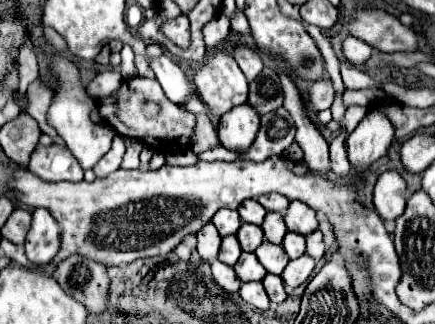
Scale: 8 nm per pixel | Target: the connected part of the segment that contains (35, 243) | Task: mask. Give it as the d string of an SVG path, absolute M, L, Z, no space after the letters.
M34 209L32 213L32 227L26 235L26 257L36 265L48 265L60 251L60 225L46 209Z

